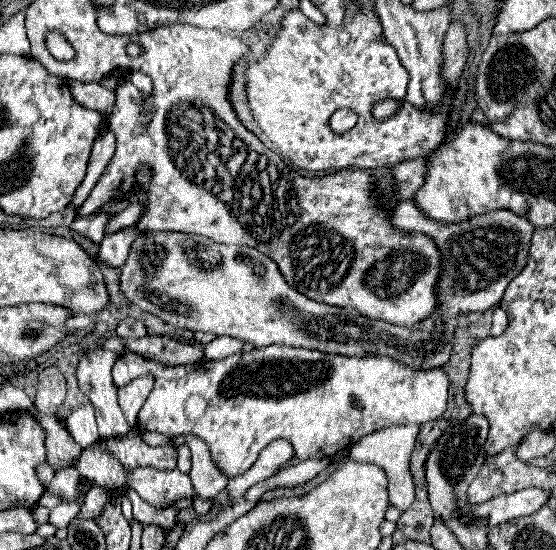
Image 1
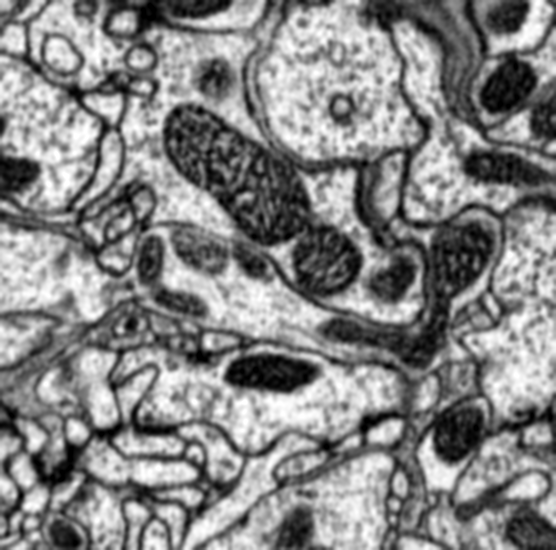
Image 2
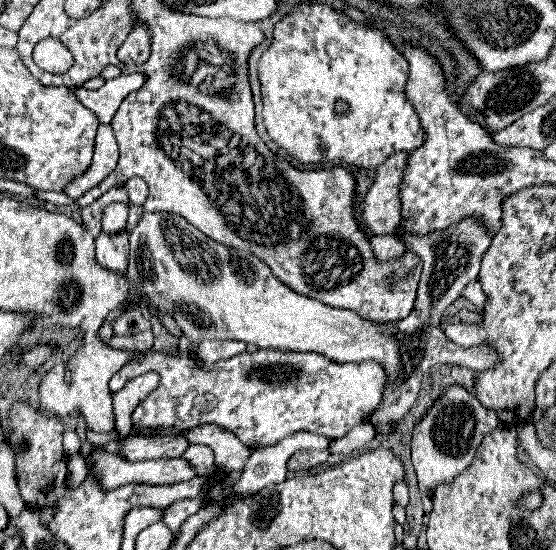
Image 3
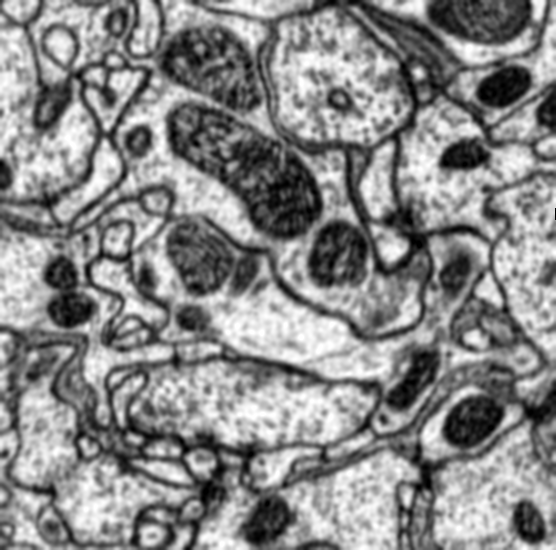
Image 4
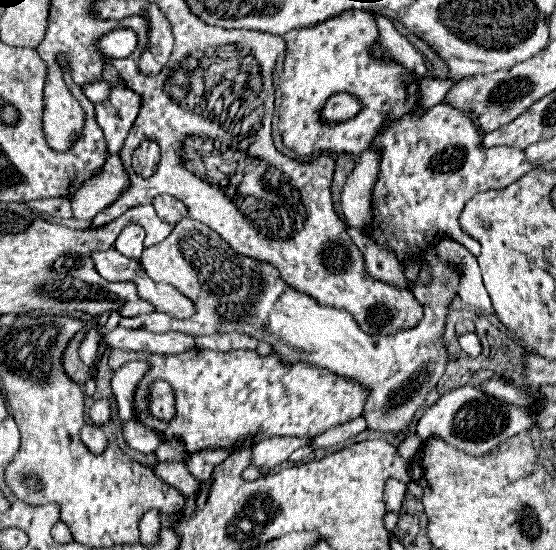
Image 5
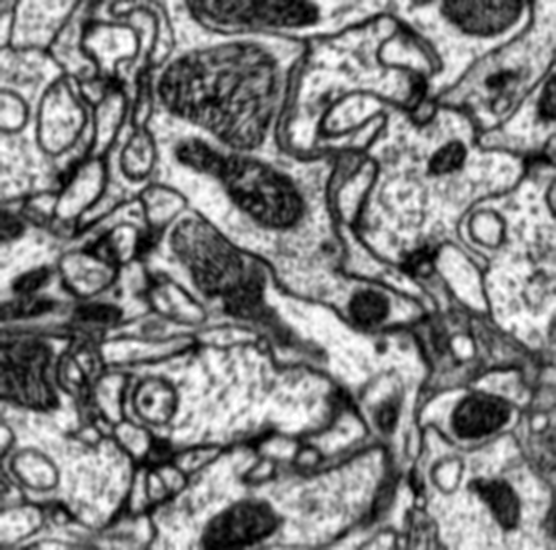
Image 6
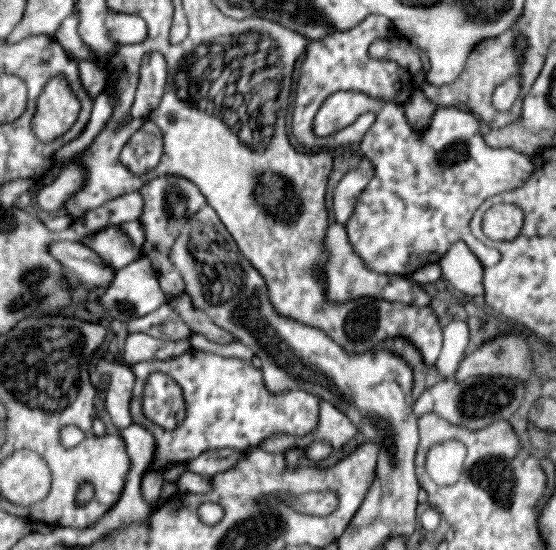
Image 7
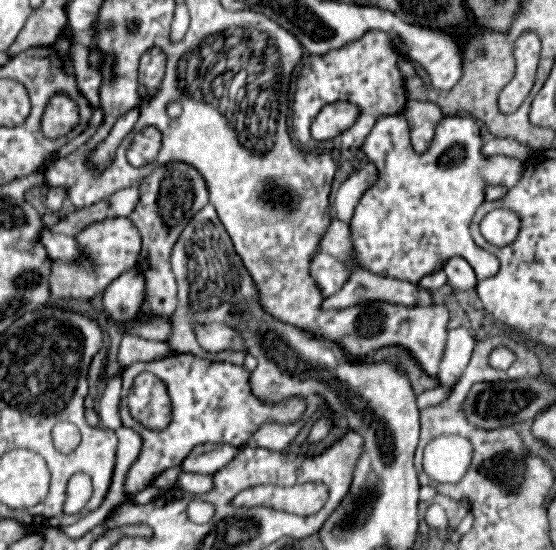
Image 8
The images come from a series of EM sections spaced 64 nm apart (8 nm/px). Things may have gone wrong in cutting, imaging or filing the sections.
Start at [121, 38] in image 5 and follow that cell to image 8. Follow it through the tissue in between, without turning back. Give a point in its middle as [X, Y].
[81, 11]

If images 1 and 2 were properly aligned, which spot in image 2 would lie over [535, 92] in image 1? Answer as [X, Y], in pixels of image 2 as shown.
[535, 104]

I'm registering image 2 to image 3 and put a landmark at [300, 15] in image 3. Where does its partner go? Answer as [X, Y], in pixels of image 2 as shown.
[305, 23]

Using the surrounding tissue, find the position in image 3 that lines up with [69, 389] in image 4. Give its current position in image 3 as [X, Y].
[58, 392]

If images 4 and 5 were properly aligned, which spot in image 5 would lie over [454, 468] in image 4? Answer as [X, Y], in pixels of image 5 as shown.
[451, 472]

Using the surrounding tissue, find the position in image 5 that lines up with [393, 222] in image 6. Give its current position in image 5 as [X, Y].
[394, 221]

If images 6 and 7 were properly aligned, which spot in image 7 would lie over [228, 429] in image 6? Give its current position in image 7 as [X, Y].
[240, 434]

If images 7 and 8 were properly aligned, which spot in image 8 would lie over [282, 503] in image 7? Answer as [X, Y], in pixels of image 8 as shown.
[267, 499]

